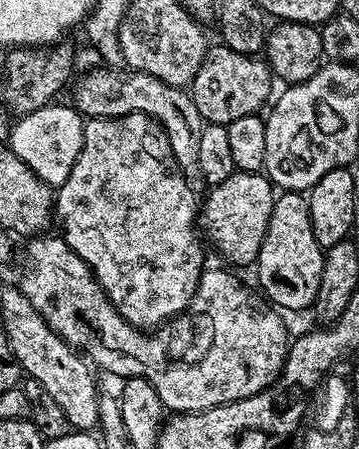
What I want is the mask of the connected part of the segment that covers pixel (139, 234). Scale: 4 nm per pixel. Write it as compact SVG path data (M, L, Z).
M148 115L91 117L84 124L84 143L68 179L56 189L56 217L68 247L88 263L116 311L128 323L147 331L183 313L202 278L203 238L196 228L200 205L172 155L168 135Z

